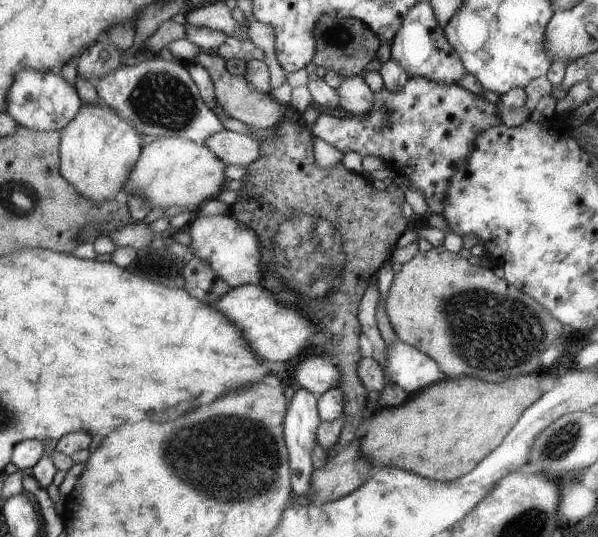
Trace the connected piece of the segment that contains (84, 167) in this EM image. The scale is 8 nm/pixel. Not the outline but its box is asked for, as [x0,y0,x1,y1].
[61,104,142,202]

